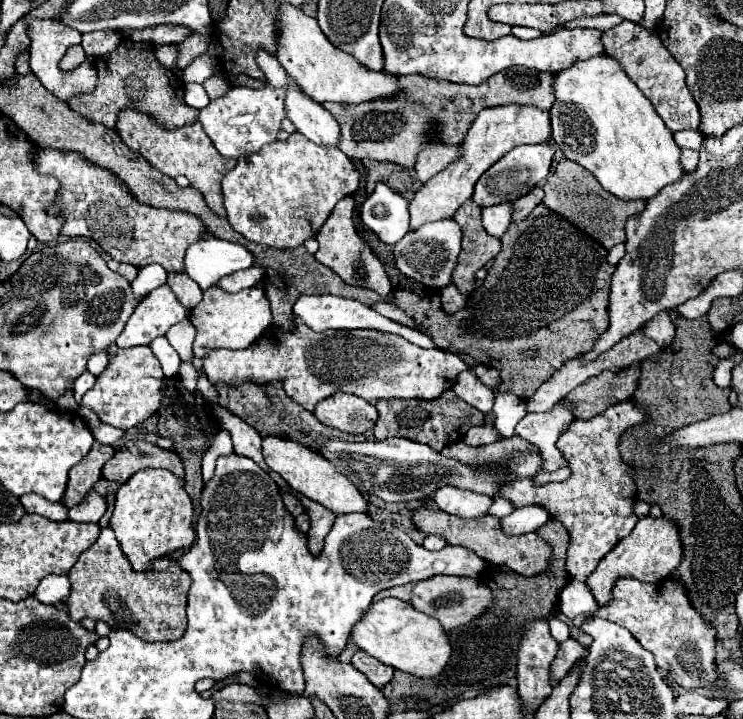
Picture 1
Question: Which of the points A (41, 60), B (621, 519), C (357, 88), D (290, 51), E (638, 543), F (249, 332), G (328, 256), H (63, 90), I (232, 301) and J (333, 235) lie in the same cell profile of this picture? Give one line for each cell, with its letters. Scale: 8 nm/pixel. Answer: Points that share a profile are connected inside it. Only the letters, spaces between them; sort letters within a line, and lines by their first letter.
A H
B
C D
E
F I
G J

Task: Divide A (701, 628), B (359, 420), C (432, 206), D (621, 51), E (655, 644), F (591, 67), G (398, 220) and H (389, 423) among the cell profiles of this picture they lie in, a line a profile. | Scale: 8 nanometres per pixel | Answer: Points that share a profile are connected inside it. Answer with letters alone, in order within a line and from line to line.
A E
B
C
D
F
G
H

